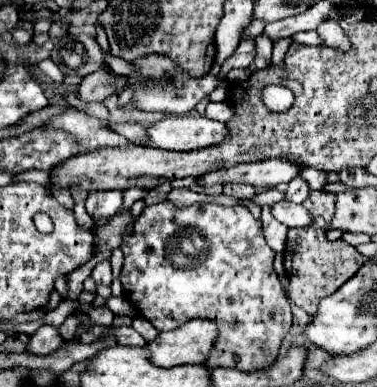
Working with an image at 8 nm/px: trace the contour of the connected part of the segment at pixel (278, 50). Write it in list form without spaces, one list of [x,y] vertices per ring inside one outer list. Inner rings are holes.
[[[281,39],[281,41],[277,41],[277,43],[273,45],[273,63],[275,63],[275,65],[283,65],[283,57],[285,57],[285,53],[287,53],[289,45],[291,45],[291,39]]]

